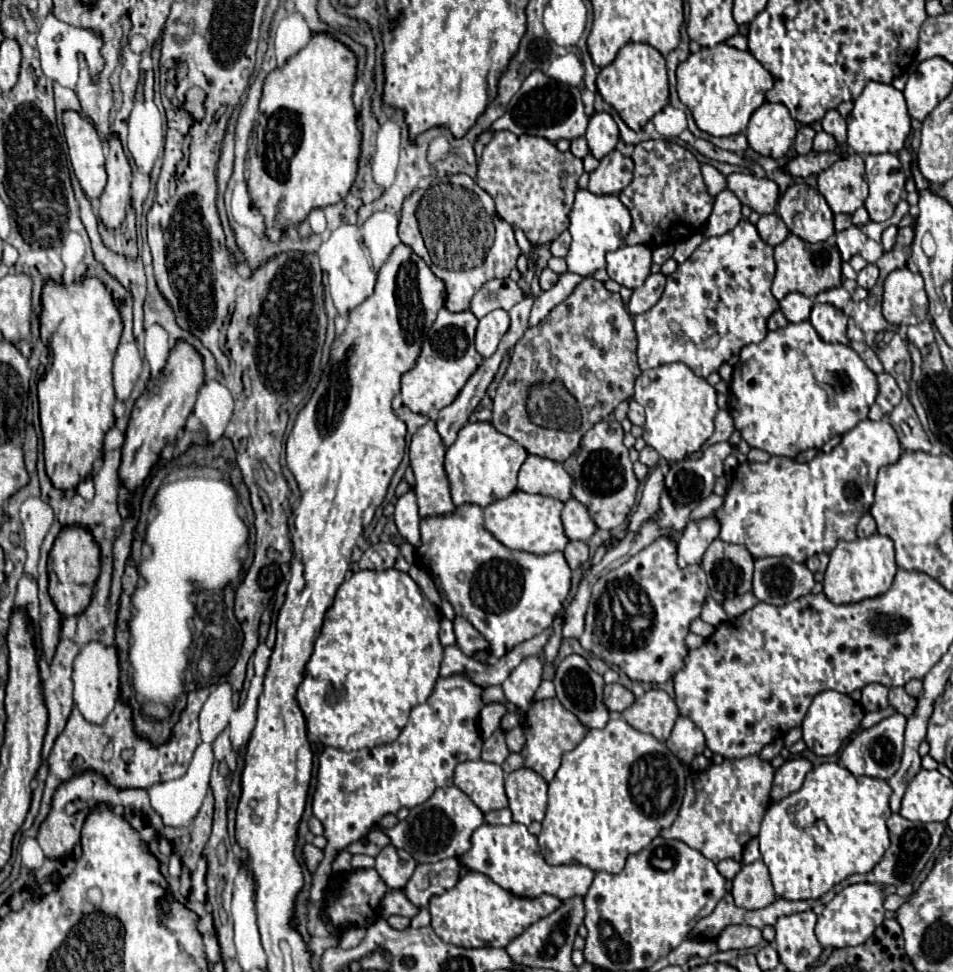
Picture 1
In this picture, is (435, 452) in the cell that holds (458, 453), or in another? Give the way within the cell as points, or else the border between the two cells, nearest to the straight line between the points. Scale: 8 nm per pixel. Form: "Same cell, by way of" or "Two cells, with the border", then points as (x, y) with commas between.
Two cells, with the border (448, 447), (444, 459), (444, 467), (449, 479), (450, 493), (453, 502), (456, 505)

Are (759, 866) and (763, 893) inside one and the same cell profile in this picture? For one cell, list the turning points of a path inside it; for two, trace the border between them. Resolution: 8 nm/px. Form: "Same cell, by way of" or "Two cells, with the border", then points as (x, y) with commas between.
Same cell, by way of (763, 880)

